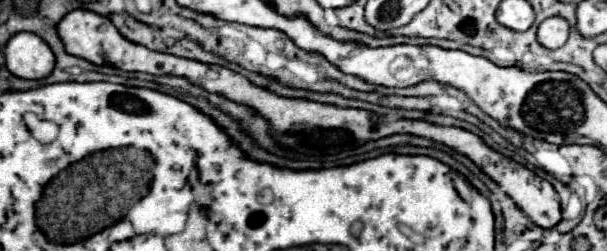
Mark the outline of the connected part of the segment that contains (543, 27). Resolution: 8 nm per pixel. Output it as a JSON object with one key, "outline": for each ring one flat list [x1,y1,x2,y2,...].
{"outline":[[552,16,538,26,538,42,552,50,564,46,568,40,568,34,570,34,570,26,560,16]]}

